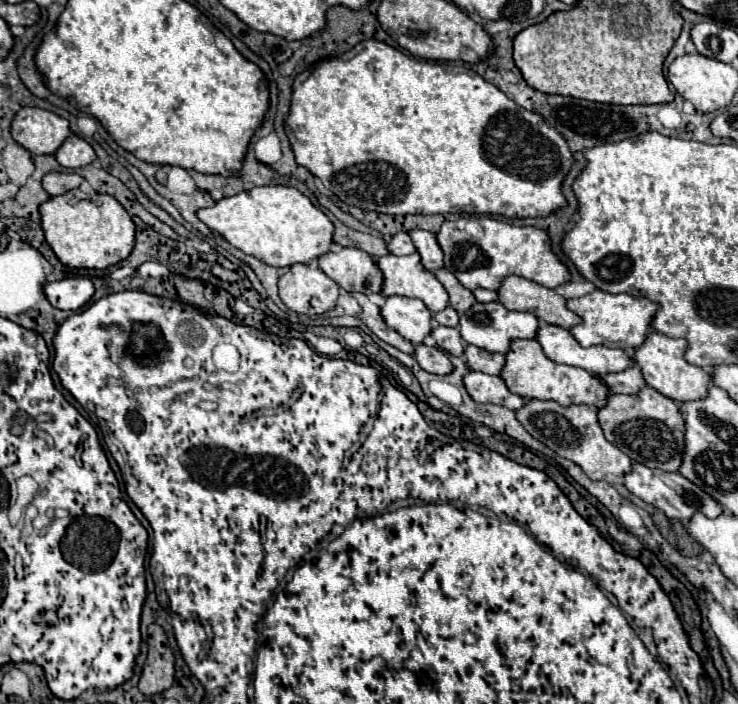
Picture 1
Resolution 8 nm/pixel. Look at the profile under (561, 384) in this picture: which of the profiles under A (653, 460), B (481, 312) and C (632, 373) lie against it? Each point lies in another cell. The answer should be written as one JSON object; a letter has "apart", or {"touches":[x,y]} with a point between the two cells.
{"A":{"touches":[605,402]},"B":{"touches":[517,338]},"C":{"touches":[603,383]}}

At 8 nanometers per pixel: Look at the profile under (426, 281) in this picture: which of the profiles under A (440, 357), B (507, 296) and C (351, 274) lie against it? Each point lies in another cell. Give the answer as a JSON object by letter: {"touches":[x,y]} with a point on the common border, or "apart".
{"A":"apart","B":"apart","C":{"touches":[381,274]}}

